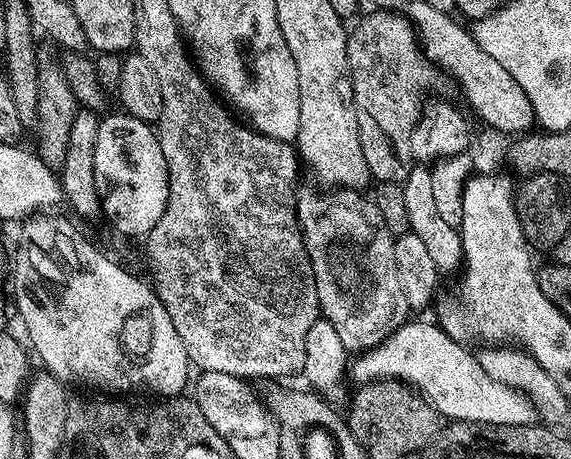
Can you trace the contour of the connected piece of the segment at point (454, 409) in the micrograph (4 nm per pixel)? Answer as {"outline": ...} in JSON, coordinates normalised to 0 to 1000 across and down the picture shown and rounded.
{"outline":[[[715,699],[687,721],[669,747],[644,756],[641,765],[623,771],[611,791],[613,824],[622,824],[623,837],[634,839],[658,826],[695,826],[718,839],[732,858],[739,861],[778,915],[807,922],[862,922],[863,926],[912,926],[930,922],[933,880],[912,852],[884,839],[865,826],[837,780],[823,773],[820,758],[786,734],[767,702],[725,704]]]}

